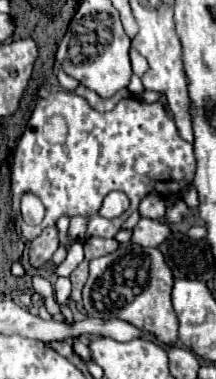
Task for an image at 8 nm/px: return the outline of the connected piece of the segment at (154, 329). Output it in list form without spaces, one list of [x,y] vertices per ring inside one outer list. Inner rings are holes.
[[[120,244],[116,252],[90,262],[90,278],[84,286],[84,308],[94,318],[118,318],[172,346],[178,340],[178,318],[172,308],[174,276],[158,248]]]

